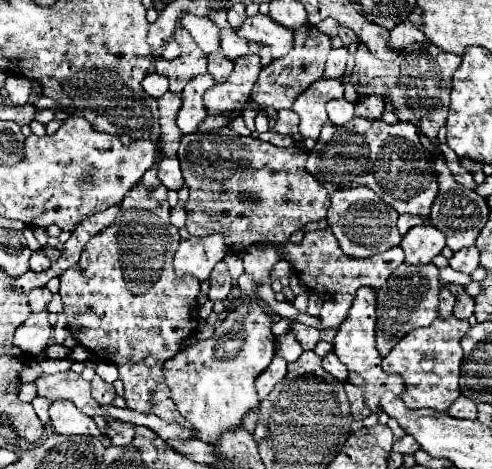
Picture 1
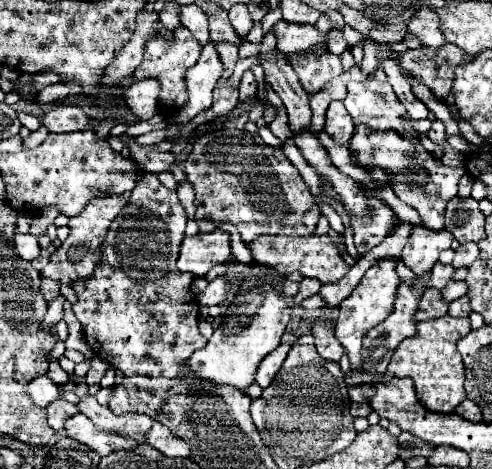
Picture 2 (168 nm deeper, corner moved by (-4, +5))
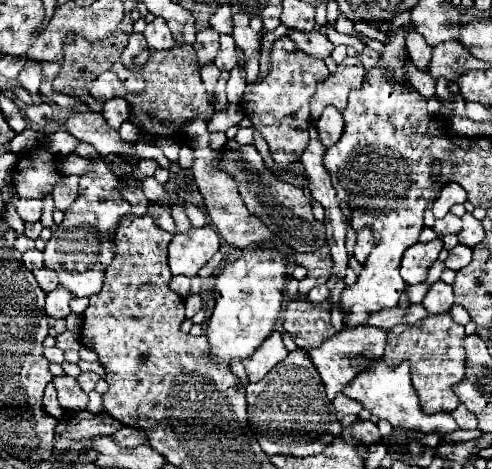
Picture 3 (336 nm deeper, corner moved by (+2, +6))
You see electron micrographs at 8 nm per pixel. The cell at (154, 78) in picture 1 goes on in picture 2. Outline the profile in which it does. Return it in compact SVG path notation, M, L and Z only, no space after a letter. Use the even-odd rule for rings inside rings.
M136 81L124 91L124 103L140 121L146 121L152 119L156 113L158 93L160 93L158 81Z

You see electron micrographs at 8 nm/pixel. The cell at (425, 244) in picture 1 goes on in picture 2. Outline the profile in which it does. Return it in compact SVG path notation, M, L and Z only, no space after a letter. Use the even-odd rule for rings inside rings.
M414 227L408 245L402 251L402 263L410 267L416 275L424 275L438 261L440 251L448 249L452 243L452 233L430 231L426 227Z

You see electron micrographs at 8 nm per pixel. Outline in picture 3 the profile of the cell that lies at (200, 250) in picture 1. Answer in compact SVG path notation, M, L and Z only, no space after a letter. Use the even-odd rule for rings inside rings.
M190 228L184 234L174 234L172 242L168 244L168 266L172 274L182 274L194 278L198 270L218 252L218 234L214 228Z

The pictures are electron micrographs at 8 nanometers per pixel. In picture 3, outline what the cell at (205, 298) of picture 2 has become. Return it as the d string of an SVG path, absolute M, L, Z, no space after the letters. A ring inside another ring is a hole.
M192 294L186 298L186 318L192 318L200 308L202 308L202 296L200 294Z

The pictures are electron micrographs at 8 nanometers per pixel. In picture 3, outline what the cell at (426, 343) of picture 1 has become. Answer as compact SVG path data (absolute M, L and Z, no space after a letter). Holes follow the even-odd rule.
M434 314L426 316L418 324L400 324L388 332L388 342L384 350L384 362L388 366L398 366L402 362L410 362L412 384L420 398L420 406L426 414L452 412L458 406L458 396L454 394L454 386L464 378L466 352L462 348L464 326L456 324L450 314Z

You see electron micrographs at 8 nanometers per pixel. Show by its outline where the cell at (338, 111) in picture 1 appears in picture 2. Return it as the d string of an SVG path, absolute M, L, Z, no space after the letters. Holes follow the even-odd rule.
M334 101L334 103L328 107L324 131L326 131L338 145L348 145L350 137L354 135L354 123L352 123L352 117L348 115L348 111L346 111L346 107L344 107L342 101Z

